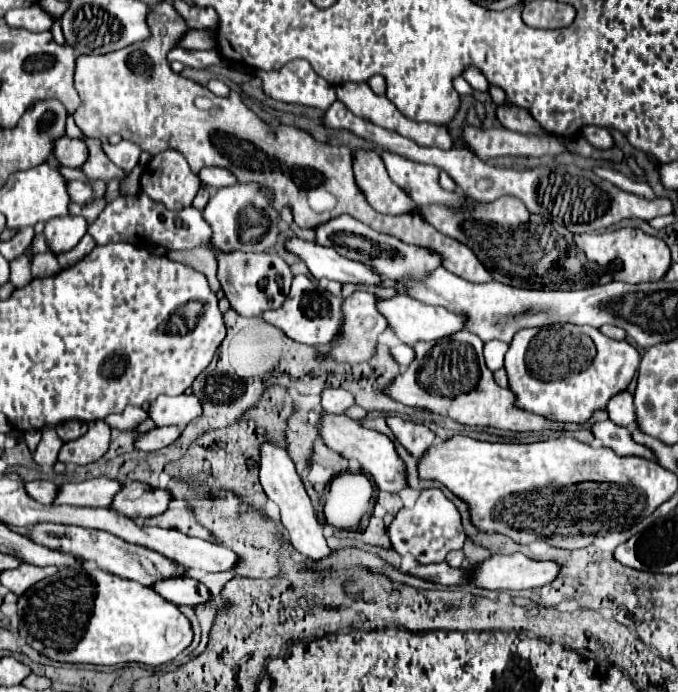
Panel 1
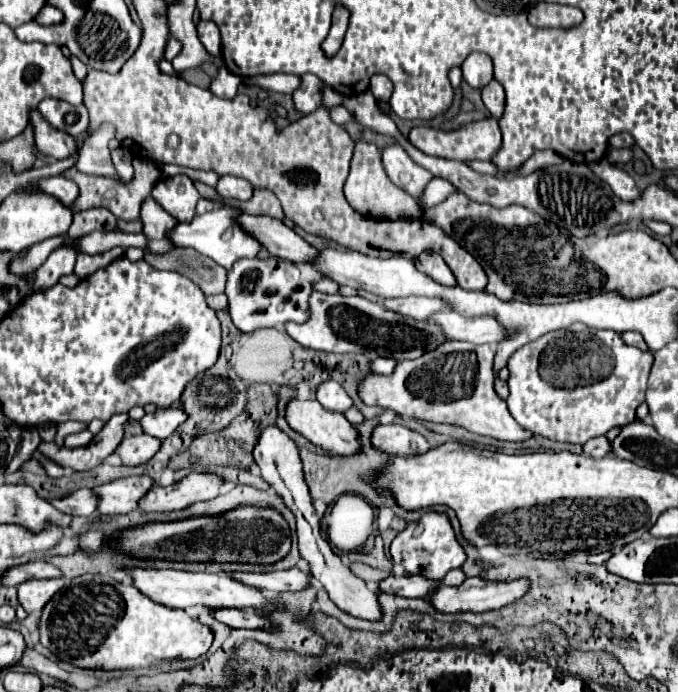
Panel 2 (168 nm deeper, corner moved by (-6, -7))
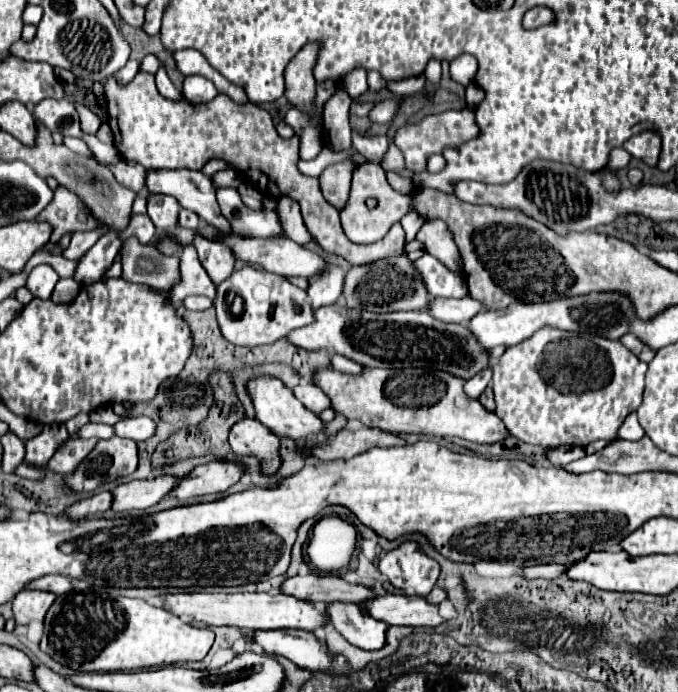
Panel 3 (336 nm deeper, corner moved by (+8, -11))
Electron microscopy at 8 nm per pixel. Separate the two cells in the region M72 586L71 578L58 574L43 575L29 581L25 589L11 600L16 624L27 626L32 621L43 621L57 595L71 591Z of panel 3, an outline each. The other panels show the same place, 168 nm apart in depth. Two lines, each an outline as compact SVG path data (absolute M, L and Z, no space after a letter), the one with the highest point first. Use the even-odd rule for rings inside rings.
M48 574L38 579L33 579L33 581L29 581L25 588L46 591L54 593L57 596L71 591L72 586L71 578L64 575Z
M25 588L19 591L14 600L11 600L16 624L27 626L32 621L43 621L56 597L54 593L41 590Z

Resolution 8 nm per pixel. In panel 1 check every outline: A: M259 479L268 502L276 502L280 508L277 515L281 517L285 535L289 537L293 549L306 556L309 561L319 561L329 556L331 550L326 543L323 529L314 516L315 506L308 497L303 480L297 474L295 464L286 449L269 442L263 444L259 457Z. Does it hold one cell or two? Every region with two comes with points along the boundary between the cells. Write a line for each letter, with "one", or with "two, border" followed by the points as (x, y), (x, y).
A: one

